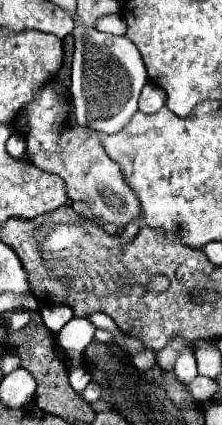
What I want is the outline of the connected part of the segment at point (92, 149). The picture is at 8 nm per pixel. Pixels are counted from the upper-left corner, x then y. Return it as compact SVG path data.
M49 80L45 86L41 86L35 98L23 106L17 116L27 120L23 126L23 138L27 142L25 154L29 162L43 172L55 172L61 176L67 184L69 198L85 202L91 208L95 220L103 224L127 226L139 214L141 204L137 202L133 190L129 190L117 162L105 154L99 134L85 126L77 126L73 118L71 92L61 86L61 82Z

